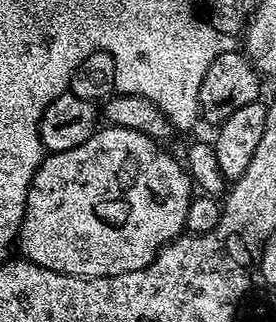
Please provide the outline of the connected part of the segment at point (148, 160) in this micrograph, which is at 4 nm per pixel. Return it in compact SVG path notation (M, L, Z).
M104 126L73 149L45 155L26 188L24 215L18 220L19 255L71 276L113 276L145 268L164 245L185 231L186 210L194 199L194 184L185 165L160 148L141 132Z

